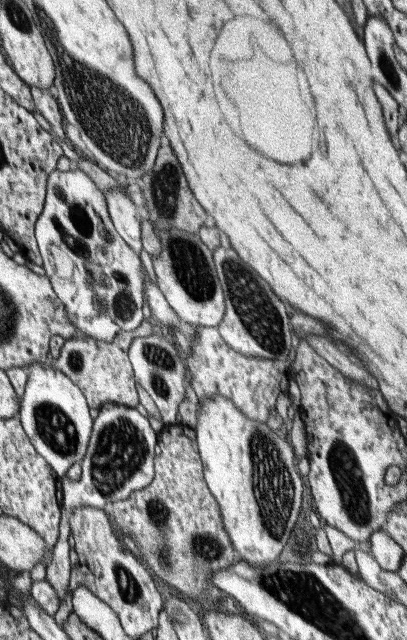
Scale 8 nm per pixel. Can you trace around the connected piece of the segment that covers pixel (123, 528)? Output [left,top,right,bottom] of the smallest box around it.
[110,425,236,603]

